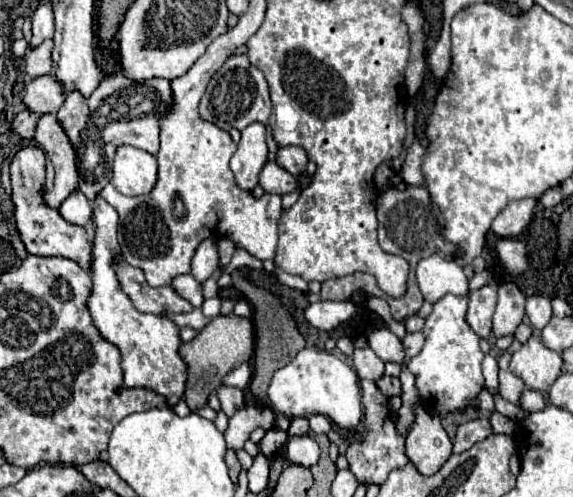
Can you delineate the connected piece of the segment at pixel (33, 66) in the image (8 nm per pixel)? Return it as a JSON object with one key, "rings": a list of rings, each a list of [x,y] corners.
{"rings":[[[46,40],[46,42],[42,42],[42,46],[30,48],[26,52],[24,60],[26,60],[26,72],[30,78],[38,78],[38,76],[52,72],[52,60],[50,60],[52,48],[54,48],[54,42]]]}

